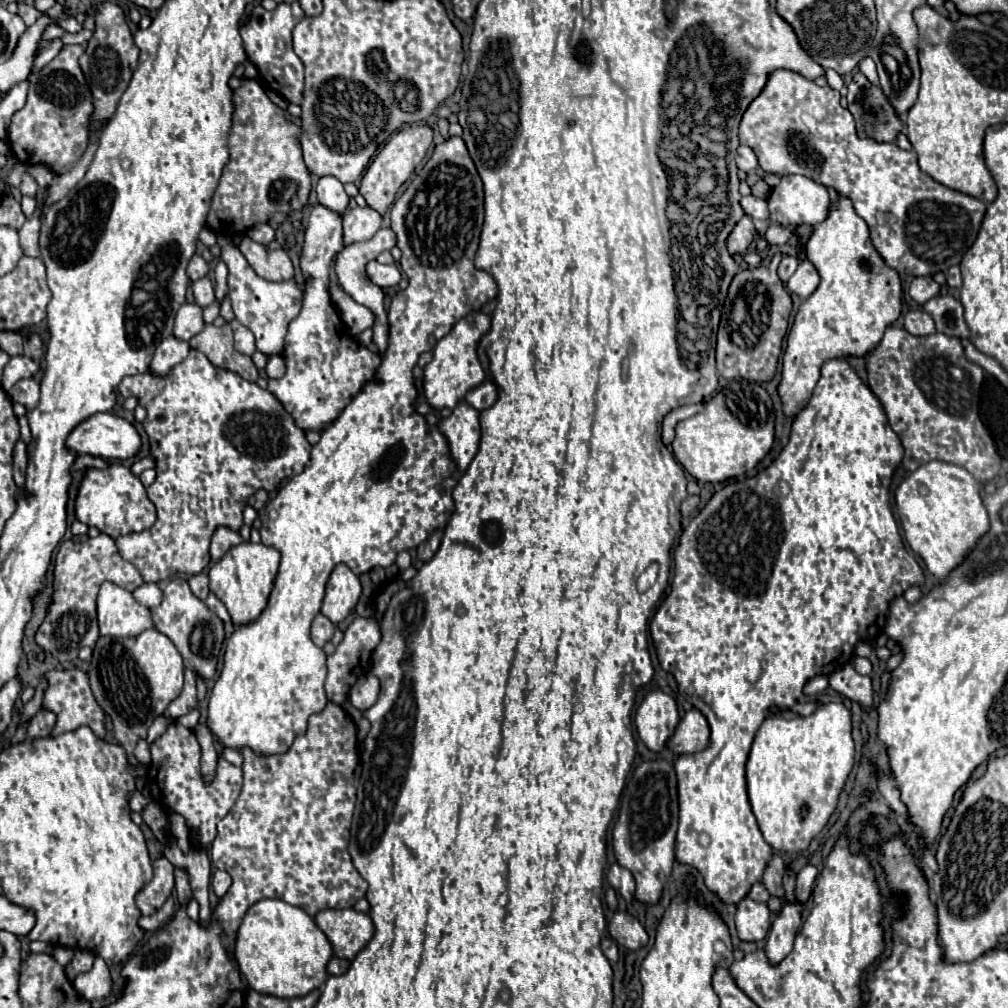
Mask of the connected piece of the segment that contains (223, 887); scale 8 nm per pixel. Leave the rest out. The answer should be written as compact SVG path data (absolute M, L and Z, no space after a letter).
M216 870L214 880L212 880L212 888L214 888L216 896L222 898L228 892L230 886L232 886L232 876L228 872L224 872L224 870Z

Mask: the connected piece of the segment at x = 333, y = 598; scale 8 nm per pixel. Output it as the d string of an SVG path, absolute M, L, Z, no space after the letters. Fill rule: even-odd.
M338 564L332 570L330 580L326 584L322 614L332 624L340 624L356 608L360 594L362 594L360 578L346 564Z

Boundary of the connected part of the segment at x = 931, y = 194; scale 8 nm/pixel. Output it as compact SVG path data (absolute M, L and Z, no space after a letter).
M774 70L768 76L762 92L750 102L740 120L740 144L746 144L756 152L758 164L764 172L778 176L802 174L822 186L832 186L842 196L848 196L856 214L862 216L870 226L876 250L884 262L900 274L932 276L958 264L976 240L986 212L986 204L978 198L946 188L922 172L914 150L906 152L896 144L880 144L872 142L870 138L856 138L852 114L840 106L840 92L832 90L830 86L818 86L790 70Z

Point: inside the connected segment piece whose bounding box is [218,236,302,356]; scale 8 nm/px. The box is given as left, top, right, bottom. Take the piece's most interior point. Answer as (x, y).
(267, 308)

